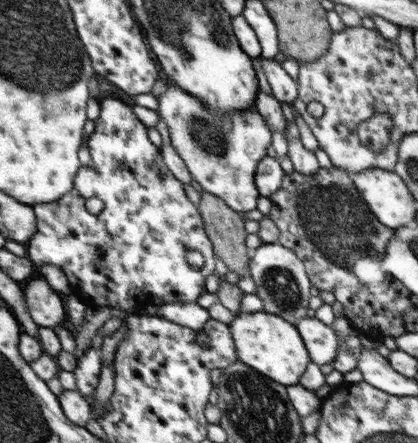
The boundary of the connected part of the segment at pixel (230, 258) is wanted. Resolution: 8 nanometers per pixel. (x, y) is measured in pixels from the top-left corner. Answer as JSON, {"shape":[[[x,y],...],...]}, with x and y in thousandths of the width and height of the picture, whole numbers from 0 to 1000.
{"shape":[[[493,429],[481,436],[474,472],[522,580],[541,596],[548,612],[569,616],[574,628],[591,621],[589,603],[598,580],[584,553],[589,517],[574,479],[541,463],[531,447]]]}

